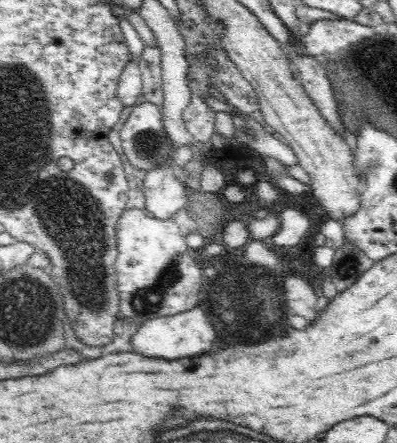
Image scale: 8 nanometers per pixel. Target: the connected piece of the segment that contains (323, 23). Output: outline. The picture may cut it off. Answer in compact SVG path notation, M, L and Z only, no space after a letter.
M319 20L309 26L309 31L304 34L304 52L313 56L319 54L337 54L341 50L350 48L352 42L359 42L365 38L371 38L373 34L380 31L373 26L363 26L351 20Z

